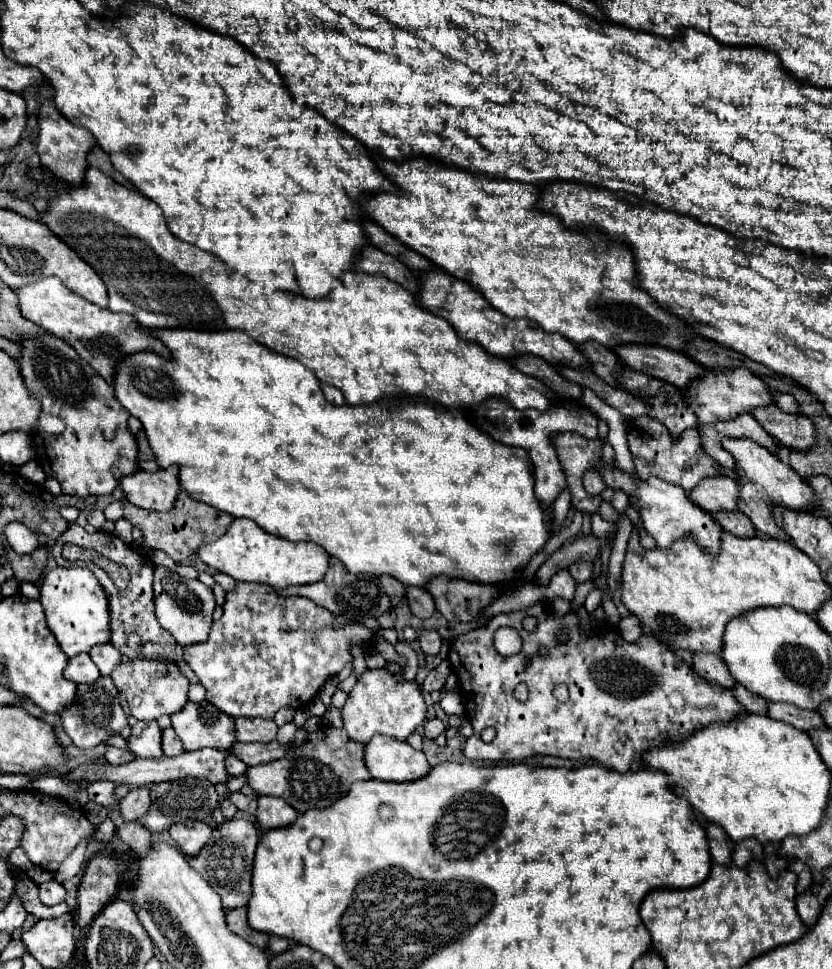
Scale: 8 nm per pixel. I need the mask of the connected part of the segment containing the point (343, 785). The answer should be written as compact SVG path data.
M319 726L315 732L299 728L295 744L295 750L287 752L281 760L247 768L247 784L263 796L279 796L287 800L301 814L311 808L333 806L349 792L353 782L371 778L363 760L365 748L359 742L351 742L345 728Z

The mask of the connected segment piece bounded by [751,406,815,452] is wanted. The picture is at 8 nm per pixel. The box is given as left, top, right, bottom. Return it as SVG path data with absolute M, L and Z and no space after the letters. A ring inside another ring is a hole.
M775 406L767 410L753 410L755 420L783 446L807 452L815 446L815 426L803 414L787 414Z

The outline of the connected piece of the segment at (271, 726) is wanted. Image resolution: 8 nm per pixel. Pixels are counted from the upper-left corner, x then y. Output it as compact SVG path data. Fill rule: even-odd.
M235 718L235 728L239 742L271 742L279 730L271 718Z

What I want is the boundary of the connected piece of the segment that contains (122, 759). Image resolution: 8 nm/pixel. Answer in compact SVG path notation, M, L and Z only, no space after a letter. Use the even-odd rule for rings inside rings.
M107 746L107 752L105 752L105 758L109 760L109 764L117 764L117 766L121 766L121 764L125 764L125 762L129 762L131 760L131 756L129 756L129 752L123 752L123 750L117 750L115 746Z

